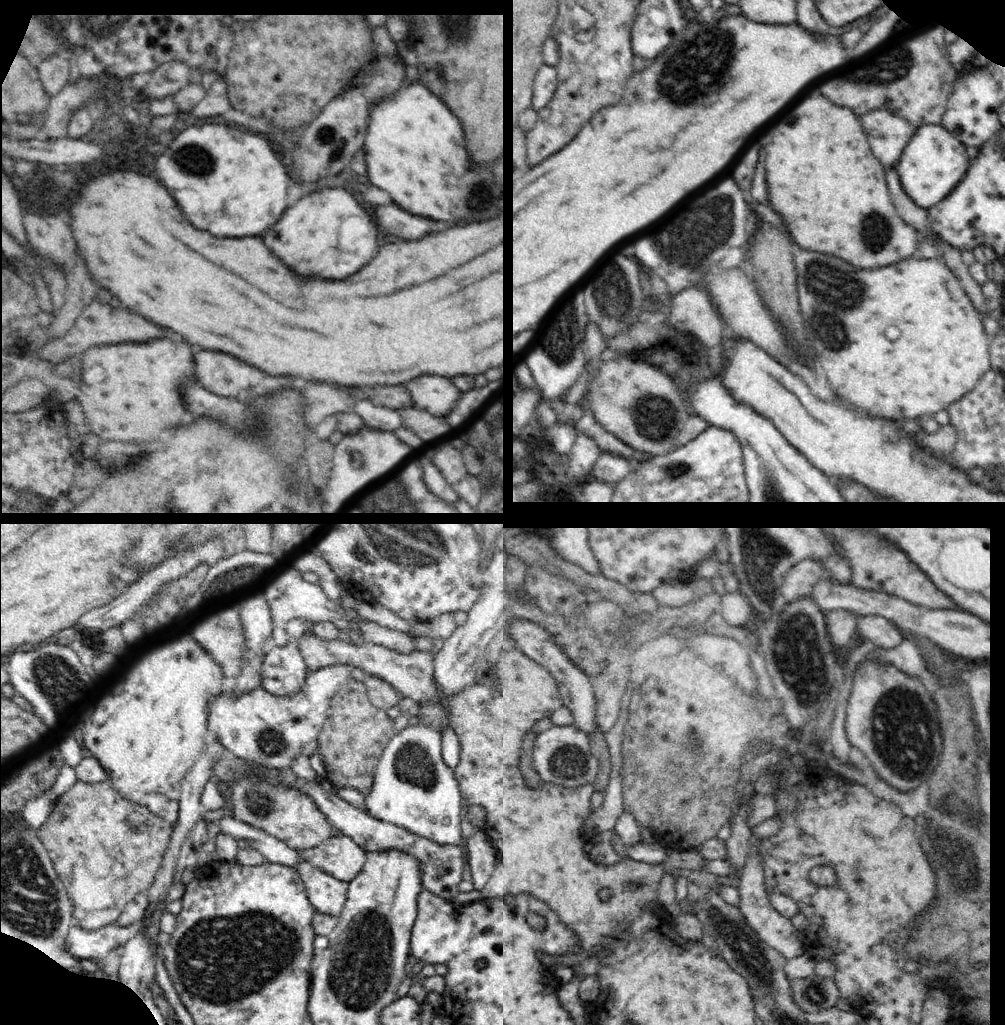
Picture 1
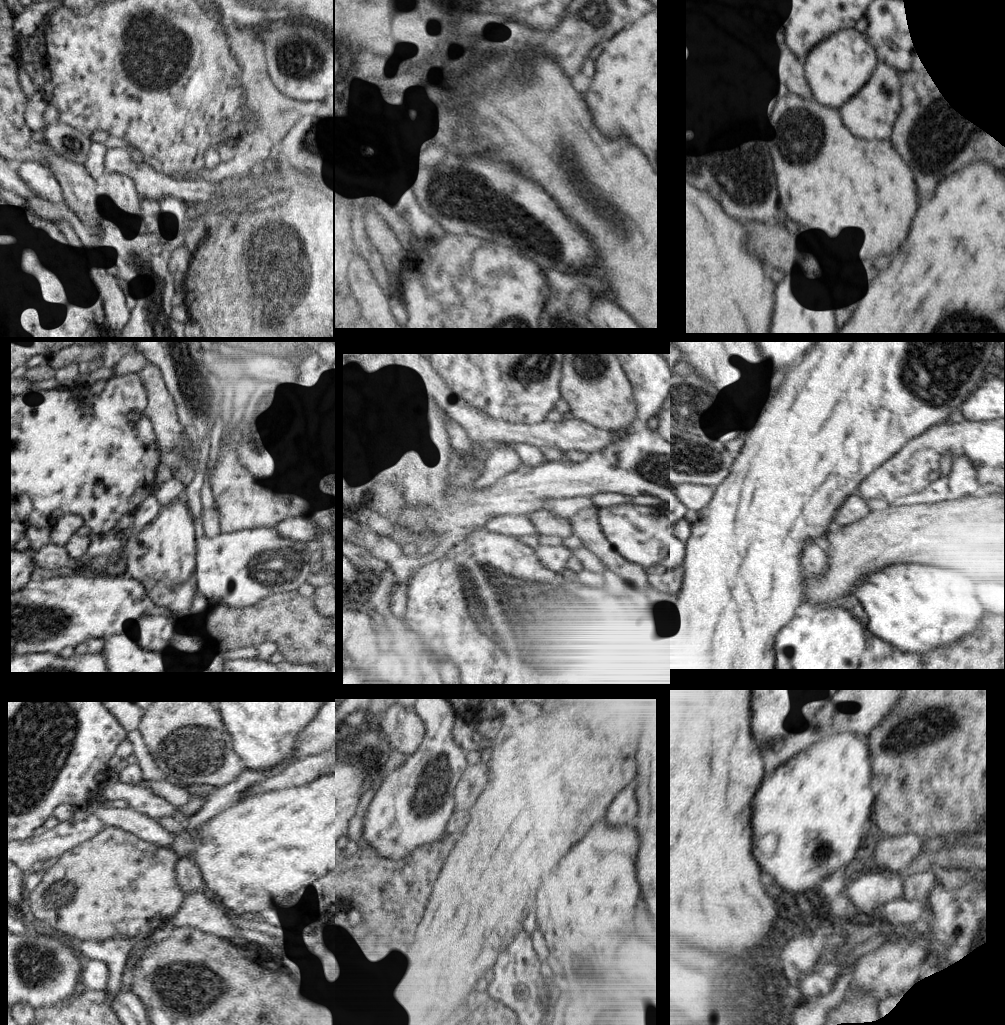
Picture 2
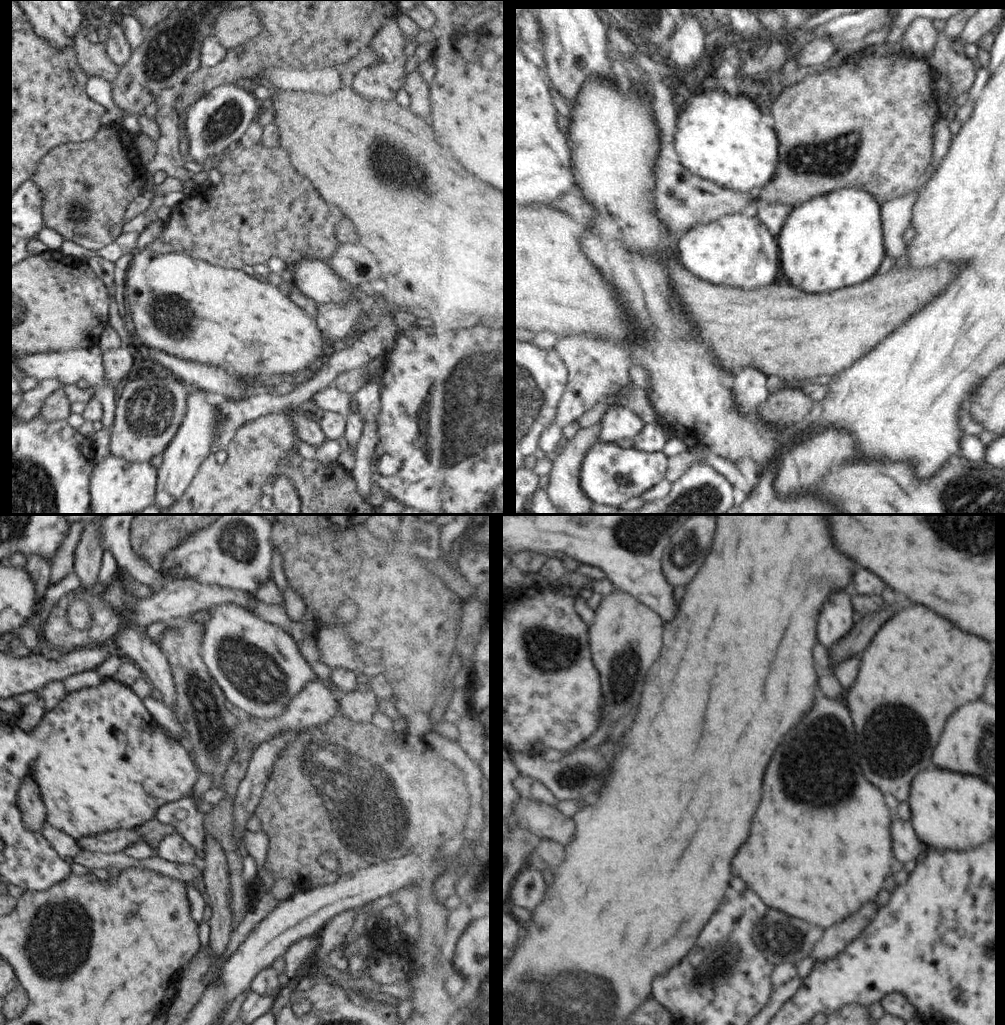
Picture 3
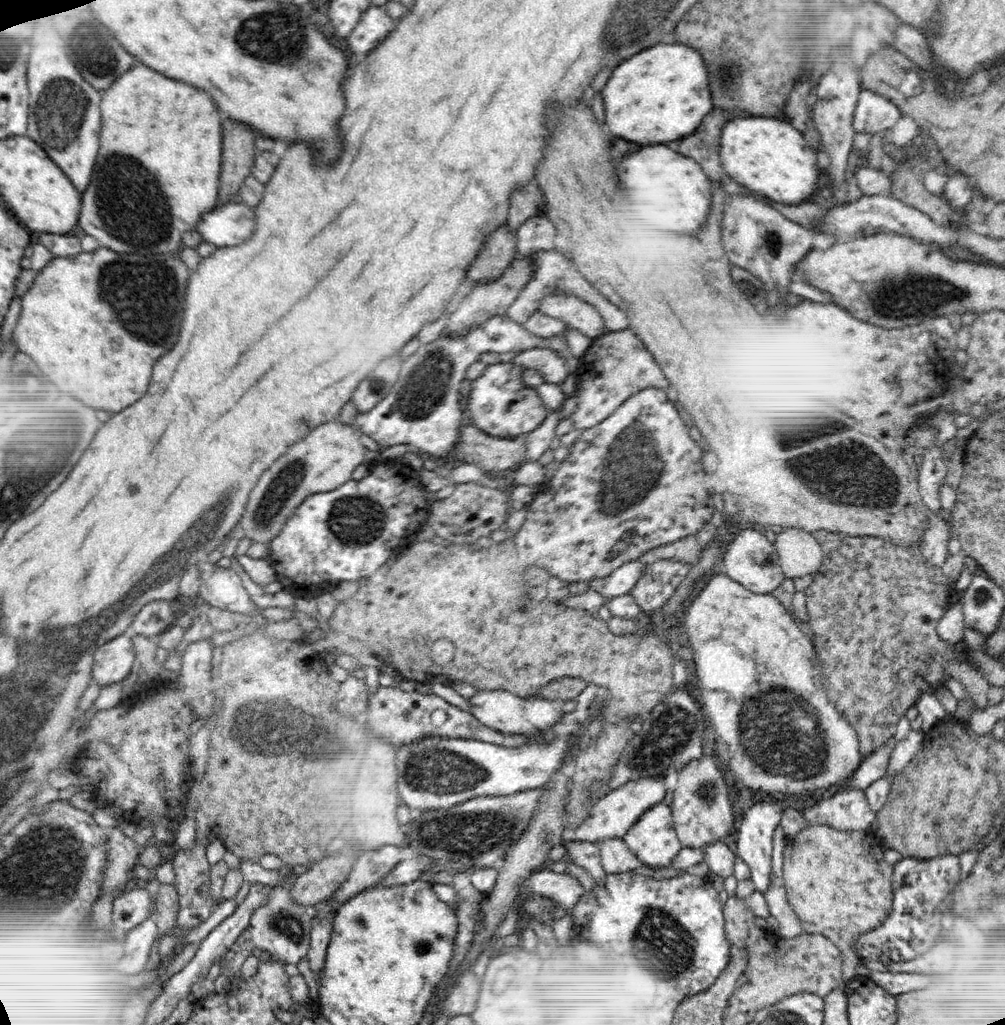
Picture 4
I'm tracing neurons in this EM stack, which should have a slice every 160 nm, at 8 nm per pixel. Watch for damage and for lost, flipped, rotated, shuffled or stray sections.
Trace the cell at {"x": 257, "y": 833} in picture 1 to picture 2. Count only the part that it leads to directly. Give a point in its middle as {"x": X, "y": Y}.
{"x": 141, "y": 799}

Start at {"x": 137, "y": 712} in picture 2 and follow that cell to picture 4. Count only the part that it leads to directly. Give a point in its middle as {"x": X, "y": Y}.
{"x": 653, "y": 842}

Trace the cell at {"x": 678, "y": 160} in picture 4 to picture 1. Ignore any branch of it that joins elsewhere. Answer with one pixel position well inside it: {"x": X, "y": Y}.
{"x": 328, "y": 233}

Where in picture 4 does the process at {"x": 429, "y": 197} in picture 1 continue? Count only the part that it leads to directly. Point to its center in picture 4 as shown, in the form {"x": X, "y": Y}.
{"x": 656, "y": 94}

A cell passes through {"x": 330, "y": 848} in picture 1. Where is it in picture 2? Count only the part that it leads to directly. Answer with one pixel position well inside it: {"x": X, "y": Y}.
{"x": 158, "y": 634}

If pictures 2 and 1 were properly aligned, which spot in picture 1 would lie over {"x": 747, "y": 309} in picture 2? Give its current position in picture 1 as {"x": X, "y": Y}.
{"x": 721, "y": 268}

